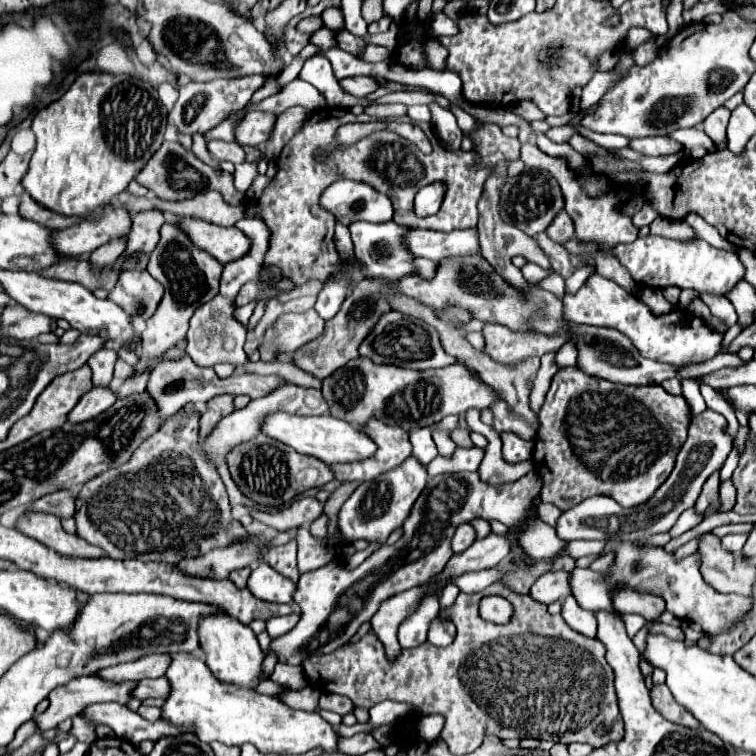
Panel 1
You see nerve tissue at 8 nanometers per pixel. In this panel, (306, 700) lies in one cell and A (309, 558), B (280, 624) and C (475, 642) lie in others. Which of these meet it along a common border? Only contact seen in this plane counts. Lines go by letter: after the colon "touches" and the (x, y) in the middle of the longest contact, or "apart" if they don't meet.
A: apart
B: apart
C: touches (315, 688)

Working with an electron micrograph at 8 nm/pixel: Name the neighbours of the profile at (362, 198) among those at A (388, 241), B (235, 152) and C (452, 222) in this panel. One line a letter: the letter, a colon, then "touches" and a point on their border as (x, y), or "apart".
A: touches (369, 221)
B: apart
C: touches (361, 181)

